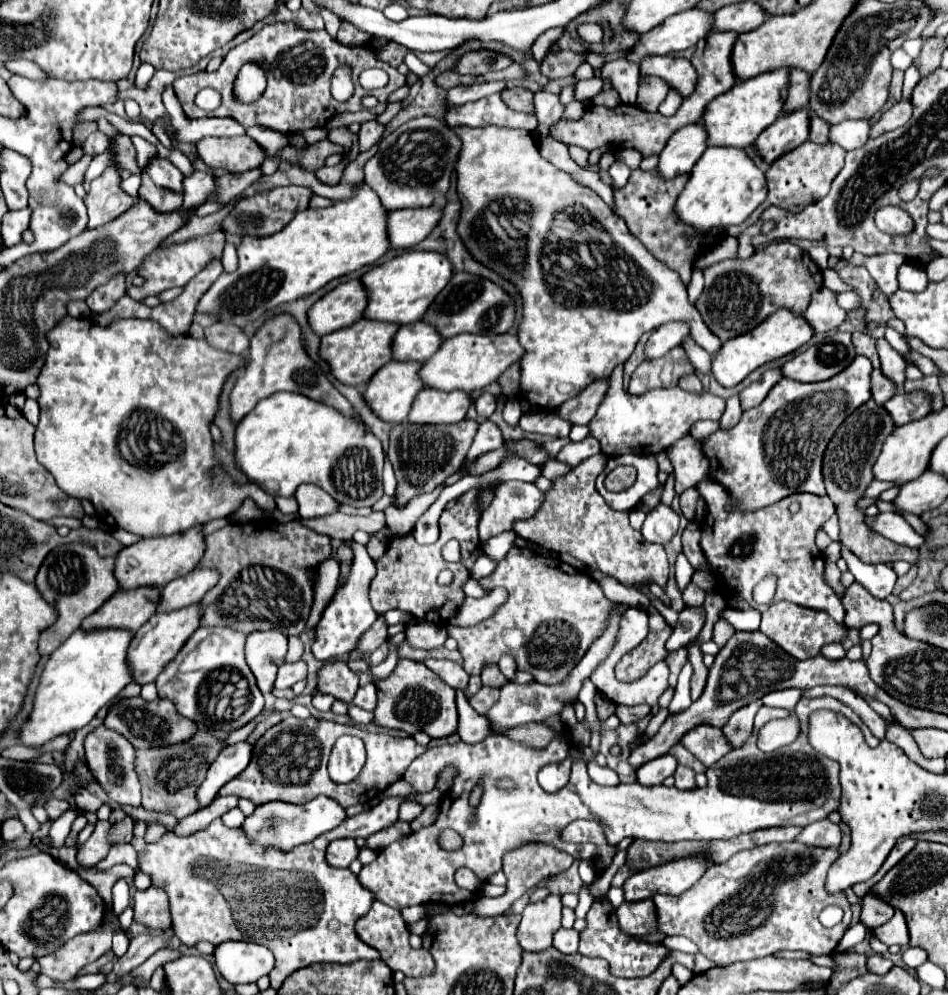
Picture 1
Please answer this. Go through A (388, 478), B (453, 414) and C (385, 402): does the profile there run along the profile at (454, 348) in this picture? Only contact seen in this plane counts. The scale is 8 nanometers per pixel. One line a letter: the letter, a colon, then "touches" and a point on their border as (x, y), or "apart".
A: apart
B: touches (449, 390)
C: touches (420, 376)

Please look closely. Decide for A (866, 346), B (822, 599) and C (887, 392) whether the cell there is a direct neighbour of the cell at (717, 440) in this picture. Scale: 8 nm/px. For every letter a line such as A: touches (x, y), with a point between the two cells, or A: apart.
A: touches (868, 360)
B: touches (761, 508)
C: touches (871, 384)

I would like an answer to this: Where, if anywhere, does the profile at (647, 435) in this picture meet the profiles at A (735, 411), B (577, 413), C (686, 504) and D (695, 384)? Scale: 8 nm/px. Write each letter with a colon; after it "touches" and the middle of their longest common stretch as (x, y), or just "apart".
A: touches (723, 410)
B: touches (602, 401)
C: apart
D: touches (690, 392)

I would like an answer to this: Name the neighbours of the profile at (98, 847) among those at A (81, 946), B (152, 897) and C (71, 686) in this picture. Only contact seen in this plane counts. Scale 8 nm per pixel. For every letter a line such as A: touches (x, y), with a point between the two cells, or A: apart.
A: apart
B: apart
C: apart

